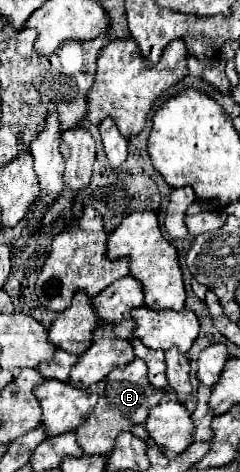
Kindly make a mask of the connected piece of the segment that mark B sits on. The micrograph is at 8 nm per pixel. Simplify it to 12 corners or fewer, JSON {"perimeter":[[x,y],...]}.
{"perimeter":[[135,358],[87,392],[99,396],[75,430],[87,456],[145,424],[163,390]]}

